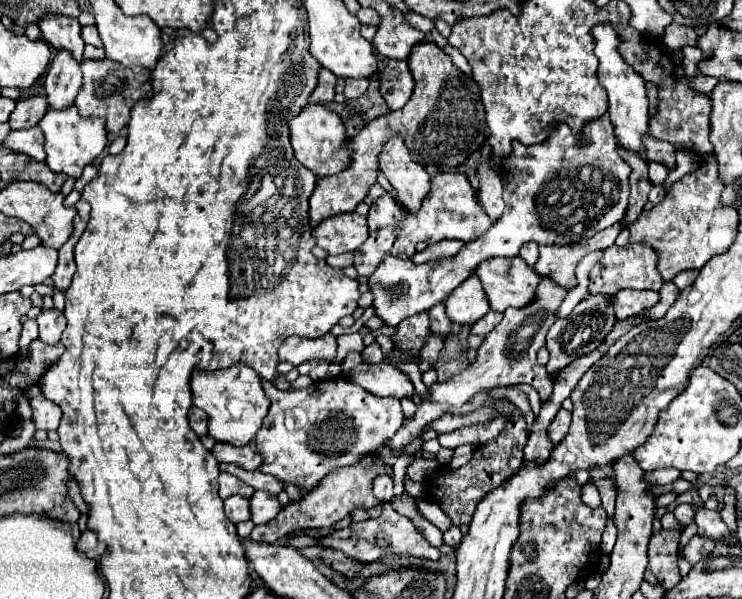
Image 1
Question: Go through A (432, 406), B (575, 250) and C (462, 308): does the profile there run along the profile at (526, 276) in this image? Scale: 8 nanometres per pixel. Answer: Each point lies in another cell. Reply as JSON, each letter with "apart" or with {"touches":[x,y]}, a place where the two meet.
{"A":{"touches":[517,307]},"B":{"touches":[536,271]},"C":{"touches":[482,290]}}

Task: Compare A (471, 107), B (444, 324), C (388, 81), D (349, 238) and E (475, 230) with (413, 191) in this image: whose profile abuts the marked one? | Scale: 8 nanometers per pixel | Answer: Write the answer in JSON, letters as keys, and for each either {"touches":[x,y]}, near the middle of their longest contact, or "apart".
{"A":{"touches":[405,145]},"B":"apart","C":"apart","D":"apart","E":{"touches":[421,200]}}

